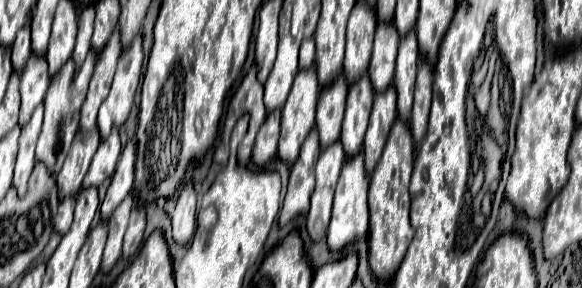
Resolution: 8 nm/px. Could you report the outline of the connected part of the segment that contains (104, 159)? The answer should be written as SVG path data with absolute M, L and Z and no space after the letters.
M112 127L108 139L104 139L90 163L90 171L86 173L84 179L84 187L98 187L102 181L110 179L114 169L116 169L116 161L120 155L120 137L118 137L118 127Z

